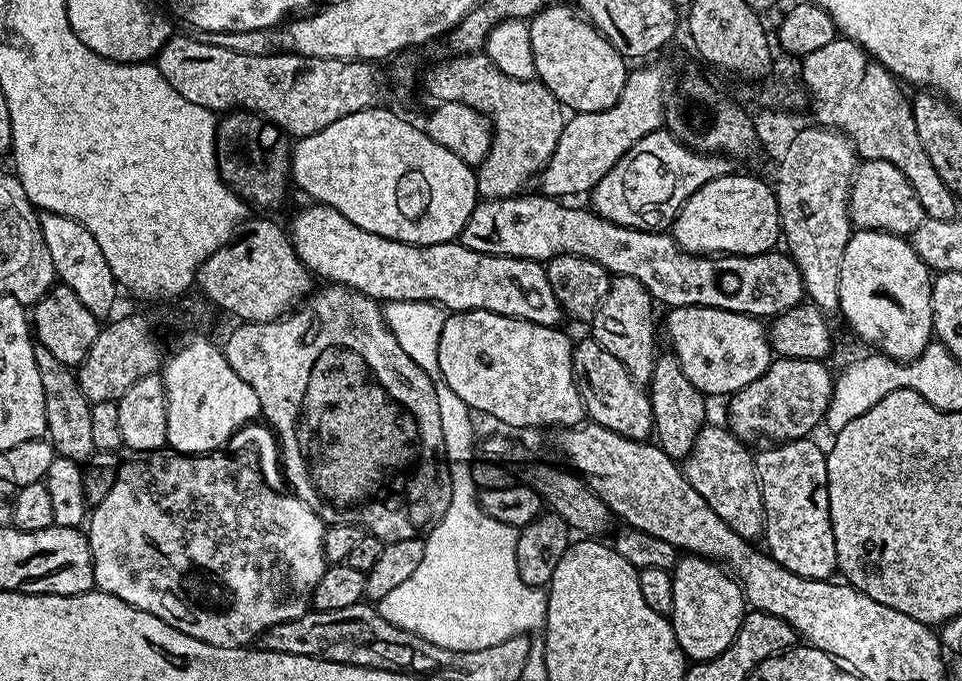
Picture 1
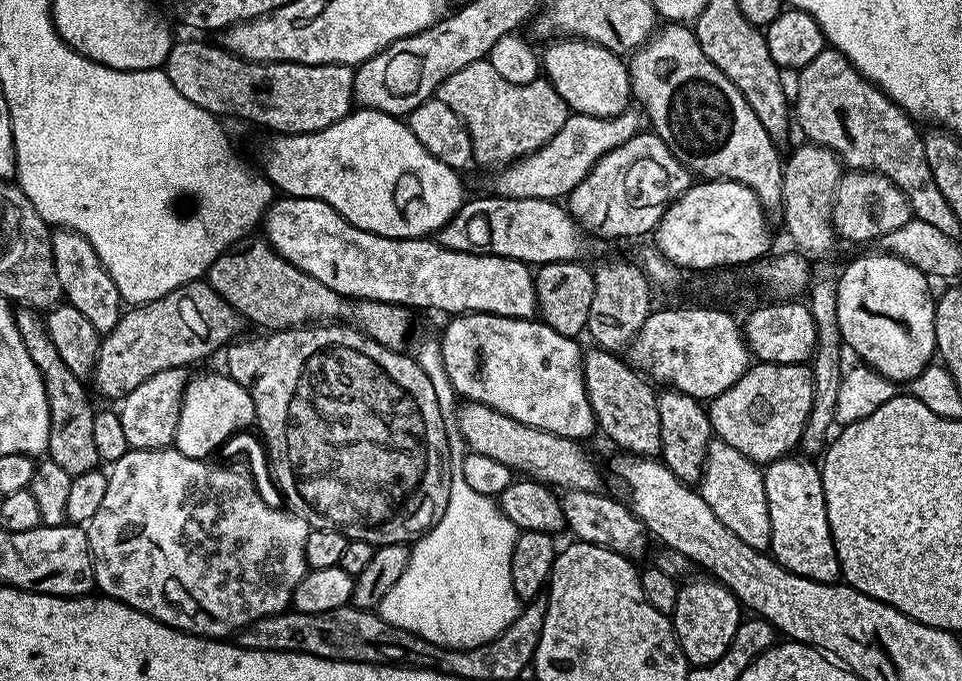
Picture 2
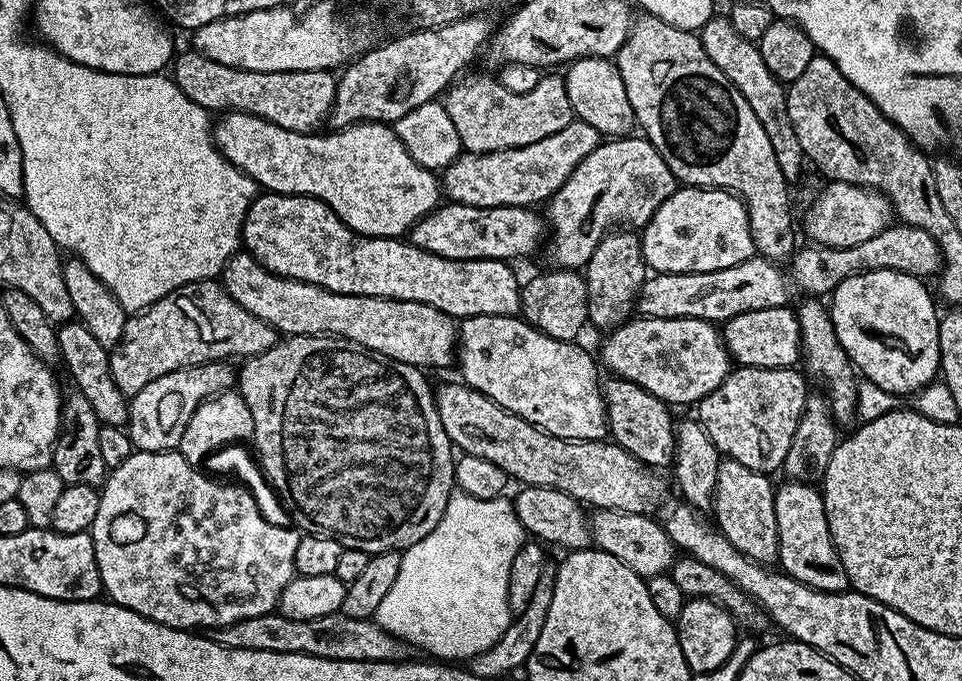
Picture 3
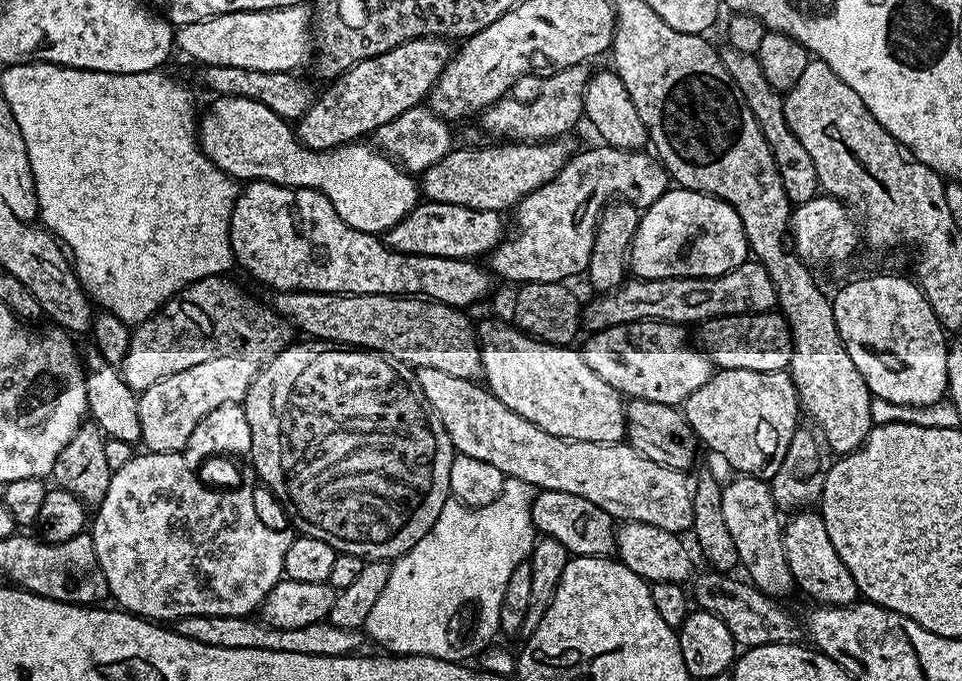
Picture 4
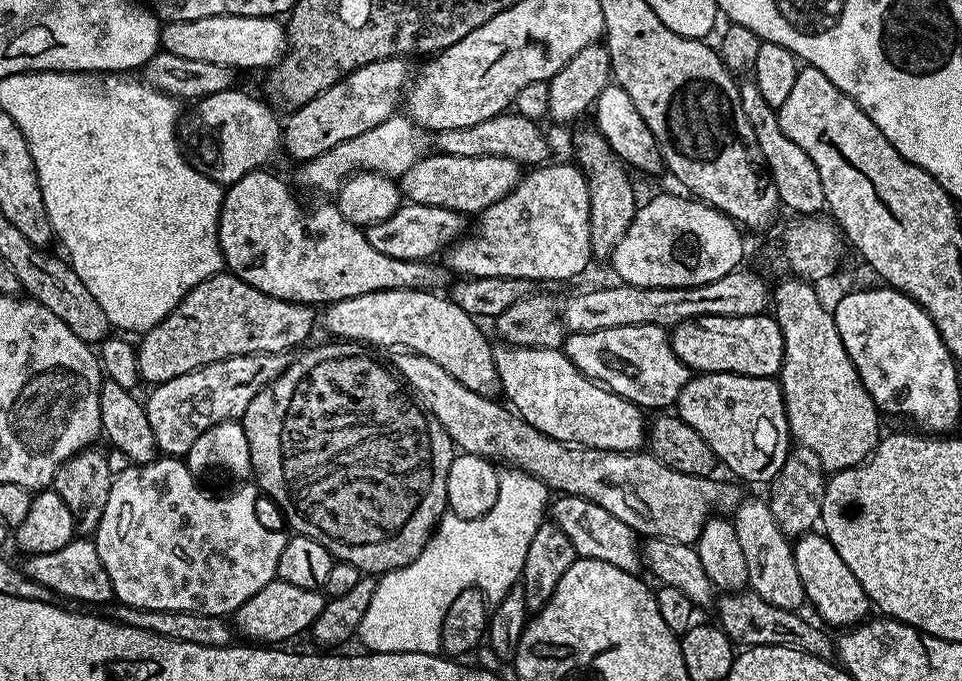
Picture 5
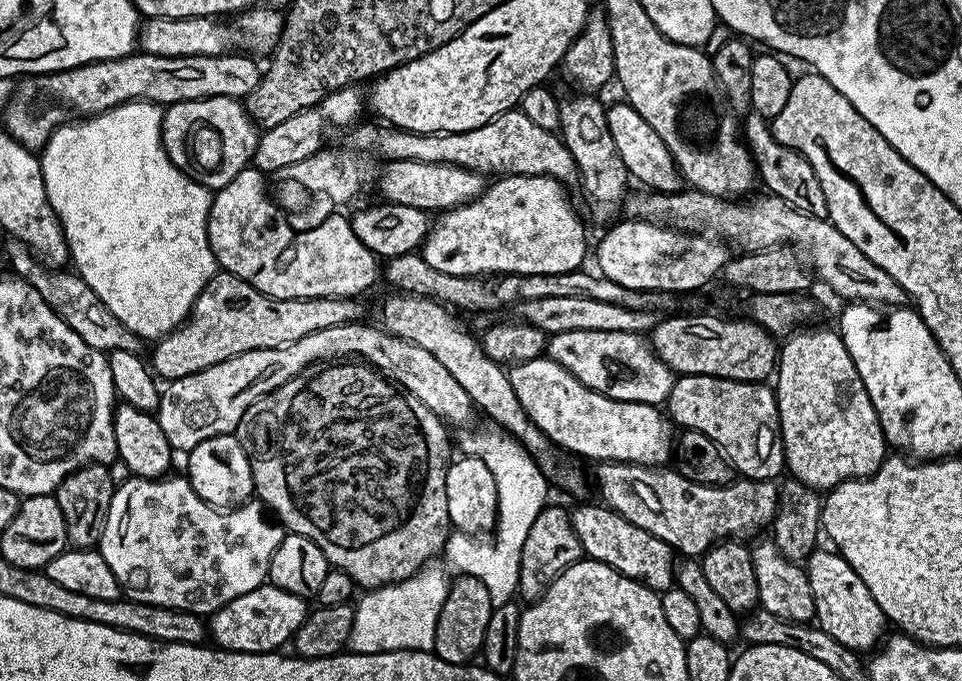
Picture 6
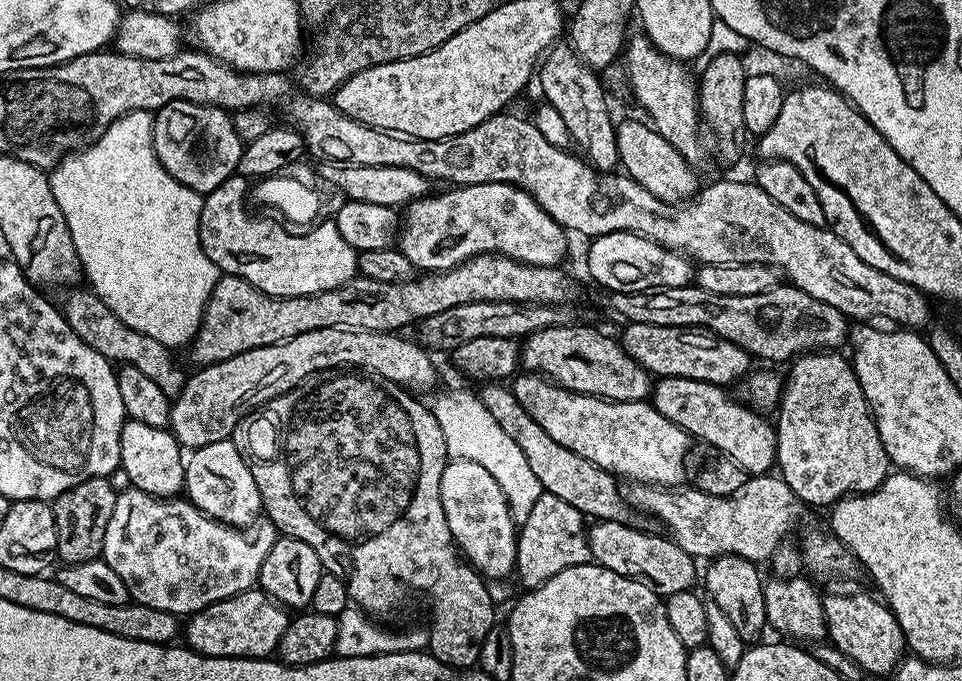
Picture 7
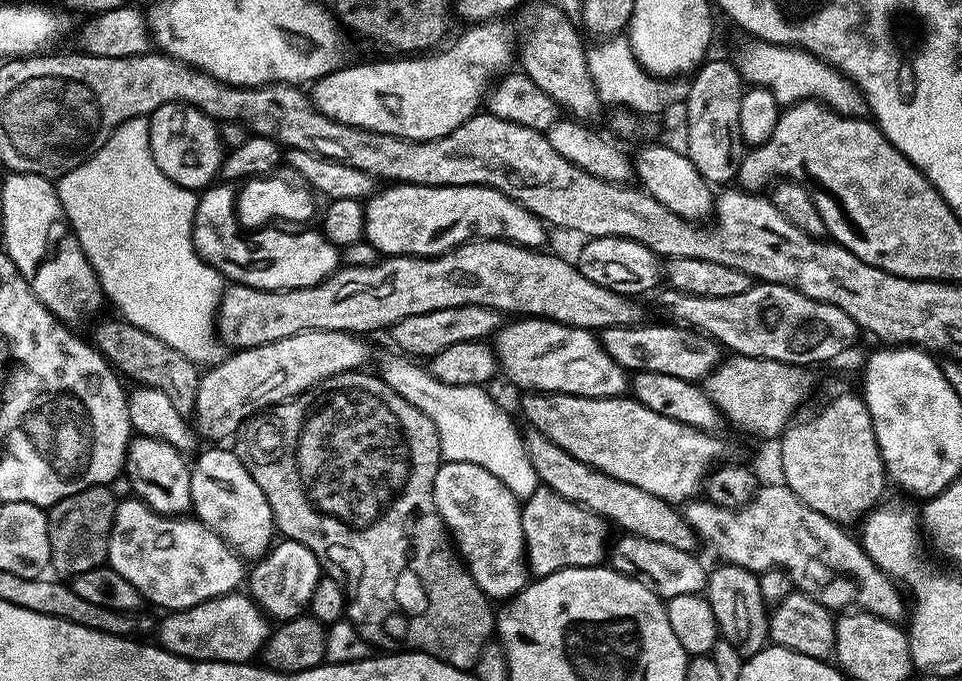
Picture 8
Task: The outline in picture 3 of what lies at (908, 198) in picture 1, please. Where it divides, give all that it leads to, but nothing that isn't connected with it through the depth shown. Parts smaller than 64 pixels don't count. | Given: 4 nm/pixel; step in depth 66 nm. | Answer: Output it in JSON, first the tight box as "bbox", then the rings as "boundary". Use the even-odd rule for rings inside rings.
{"bbox":[804,180,894,248],"boundary":[[[834,180],[825,183],[825,188],[816,196],[816,201],[808,208],[808,213],[804,216],[804,232],[809,236],[813,245],[821,248],[845,248],[846,246],[858,246],[861,242],[867,242],[869,238],[874,238],[882,234],[884,228],[889,227],[894,220],[894,209],[892,201],[883,192],[876,191],[875,188],[863,188],[850,182]]]}

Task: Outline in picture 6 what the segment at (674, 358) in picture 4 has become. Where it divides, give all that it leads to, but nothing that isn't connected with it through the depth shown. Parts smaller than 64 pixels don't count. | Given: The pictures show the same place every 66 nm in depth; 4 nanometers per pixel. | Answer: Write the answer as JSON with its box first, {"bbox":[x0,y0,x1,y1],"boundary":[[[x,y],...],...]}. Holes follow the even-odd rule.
{"bbox":[548,330,674,405],"boundary":[[[566,330],[562,334],[548,336],[548,359],[558,362],[582,386],[609,396],[611,400],[663,405],[667,401],[674,374],[656,356],[651,343],[641,333],[618,330]]]}

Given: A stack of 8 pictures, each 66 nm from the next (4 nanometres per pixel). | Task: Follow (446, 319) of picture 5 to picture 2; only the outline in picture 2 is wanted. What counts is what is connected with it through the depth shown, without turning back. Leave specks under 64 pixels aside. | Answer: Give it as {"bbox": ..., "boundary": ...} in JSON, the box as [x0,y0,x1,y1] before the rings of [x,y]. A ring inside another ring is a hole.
{"bbox":[208,238,409,349],"boundary":[[[245,238],[233,244],[228,251],[208,268],[208,285],[217,292],[245,321],[257,324],[263,330],[302,328],[309,322],[343,322],[363,332],[374,342],[387,348],[403,349],[408,336],[409,309],[398,304],[377,300],[358,300],[339,296],[330,286],[322,286],[318,278],[310,278],[298,266],[290,266],[279,256],[267,239]]]}

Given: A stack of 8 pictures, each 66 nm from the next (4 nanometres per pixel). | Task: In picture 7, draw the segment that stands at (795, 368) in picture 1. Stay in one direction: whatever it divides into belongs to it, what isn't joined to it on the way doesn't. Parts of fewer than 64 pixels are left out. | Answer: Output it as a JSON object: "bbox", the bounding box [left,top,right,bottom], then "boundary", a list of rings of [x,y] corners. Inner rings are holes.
{"bbox":[650,376,776,476],"boundary":[[[661,376],[655,381],[650,393],[650,403],[658,410],[658,414],[662,414],[662,418],[670,418],[670,422],[674,422],[674,426],[687,432],[689,437],[714,446],[722,450],[722,454],[734,458],[734,462],[738,462],[749,476],[763,476],[771,473],[776,462],[775,427],[770,423],[769,417],[768,420],[764,417],[767,415],[757,414],[747,403],[739,404],[728,392],[730,391],[727,387],[710,382],[698,382],[694,378]]]}

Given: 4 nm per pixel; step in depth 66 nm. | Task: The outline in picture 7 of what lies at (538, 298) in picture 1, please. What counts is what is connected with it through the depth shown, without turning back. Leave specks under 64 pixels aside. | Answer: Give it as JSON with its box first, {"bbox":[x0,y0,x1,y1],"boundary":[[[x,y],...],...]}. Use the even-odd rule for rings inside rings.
{"bbox":[200,174,358,296],"boundary":[[[239,174],[226,178],[218,190],[204,196],[200,215],[202,250],[223,275],[242,278],[267,296],[313,296],[334,290],[357,275],[358,253],[338,234],[335,222],[317,223],[310,234],[294,237],[286,234],[279,219],[251,216],[249,200],[249,181]]]}

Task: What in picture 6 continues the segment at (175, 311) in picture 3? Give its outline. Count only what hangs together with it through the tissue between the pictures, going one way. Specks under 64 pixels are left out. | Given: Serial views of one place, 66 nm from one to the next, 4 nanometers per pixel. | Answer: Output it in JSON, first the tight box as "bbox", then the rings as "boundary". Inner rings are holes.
{"bbox":[150,270,357,382],"boundary":[[[218,270],[210,278],[210,282],[206,282],[206,286],[202,290],[202,294],[198,294],[198,298],[194,302],[194,306],[190,310],[190,314],[183,320],[181,324],[176,327],[170,334],[161,336],[159,340],[155,341],[152,352],[152,360],[150,356],[150,368],[153,373],[161,381],[171,382],[178,378],[186,378],[186,374],[194,374],[198,370],[206,370],[206,366],[214,366],[218,362],[222,362],[226,358],[234,358],[238,354],[246,354],[250,350],[266,350],[267,348],[277,348],[278,346],[286,346],[290,342],[298,342],[298,338],[302,338],[306,334],[314,334],[318,330],[326,330],[326,326],[338,326],[339,324],[347,324],[355,321],[357,301],[352,298],[341,298],[335,296],[334,298],[290,298],[289,300],[279,300],[278,298],[270,298],[266,294],[262,294],[258,290],[254,290],[254,286],[250,286],[250,282],[246,282],[242,278],[238,278],[234,274]]]}

